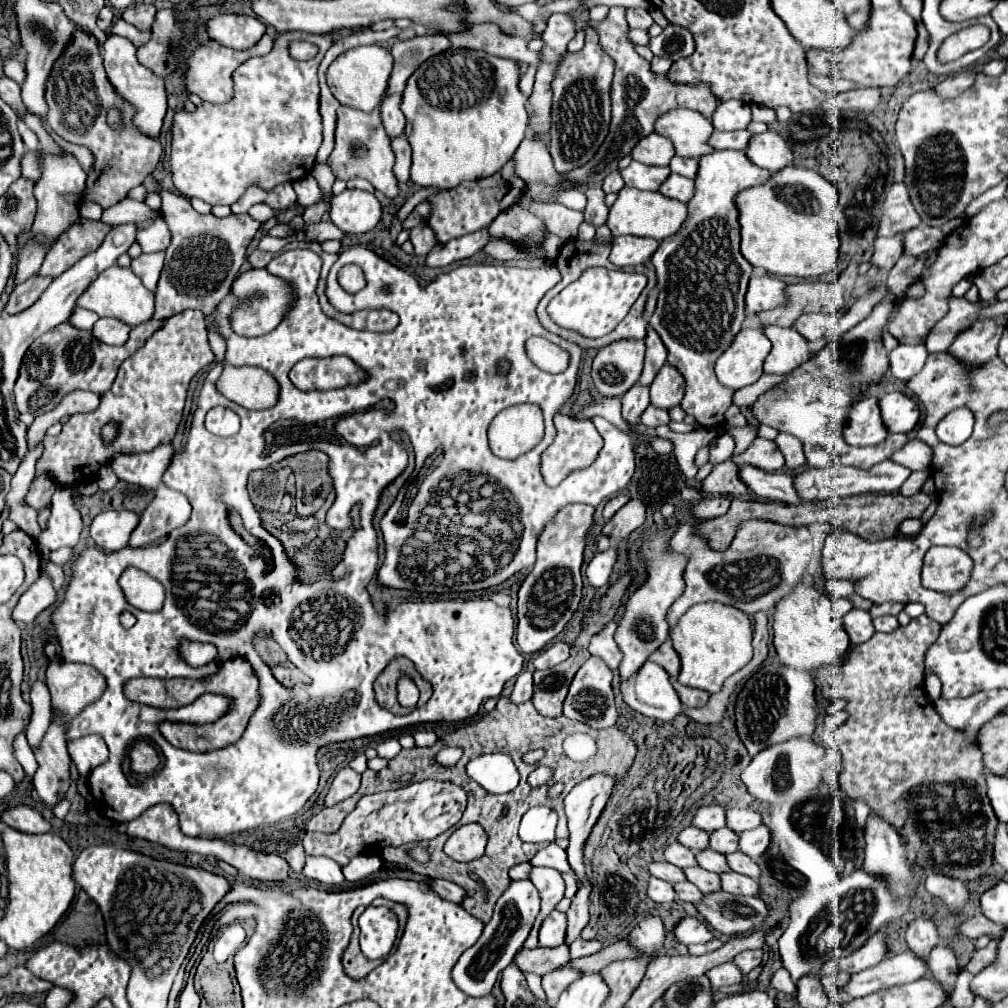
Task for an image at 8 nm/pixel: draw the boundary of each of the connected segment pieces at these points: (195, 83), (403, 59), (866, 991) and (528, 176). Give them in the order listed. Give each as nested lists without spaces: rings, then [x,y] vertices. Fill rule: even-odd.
[[[268,31],[256,45],[254,49],[246,49],[245,51],[236,51],[222,47],[216,41],[206,41],[206,43],[198,43],[196,49],[190,53],[188,57],[188,69],[184,73],[184,83],[188,93],[196,93],[202,101],[210,101],[210,103],[226,103],[232,97],[232,73],[244,61],[256,55],[266,55],[272,49],[272,33]]]
[[[422,35],[408,41],[396,41],[390,49],[394,57],[394,69],[388,81],[386,95],[392,91],[404,91],[408,77],[430,57],[446,51],[450,39],[446,35]]]
[[[900,953],[886,961],[880,961],[870,969],[850,975],[850,981],[844,985],[842,991],[848,993],[850,997],[870,995],[886,987],[916,981],[926,973],[928,973],[926,961],[922,961],[920,957],[914,957],[914,953]]]
[[[526,133],[526,139],[516,149],[512,161],[514,161],[514,171],[524,181],[556,183],[556,179],[560,179],[552,165],[552,157],[548,149],[540,141],[536,141],[530,133]]]

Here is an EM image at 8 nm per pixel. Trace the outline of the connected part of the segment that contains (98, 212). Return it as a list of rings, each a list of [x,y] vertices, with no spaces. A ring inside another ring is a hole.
[[[82,203],[80,205],[80,215],[86,217],[86,219],[92,219],[92,221],[100,221],[102,219],[102,207],[100,205],[94,205],[94,203]]]

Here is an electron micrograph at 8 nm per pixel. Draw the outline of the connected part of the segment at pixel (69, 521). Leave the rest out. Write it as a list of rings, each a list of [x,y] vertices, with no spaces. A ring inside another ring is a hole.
[[[55,492],[51,500],[50,519],[46,527],[36,541],[42,547],[60,549],[70,547],[70,544],[77,544],[82,531],[82,518],[75,508],[71,496],[61,496],[61,492]]]

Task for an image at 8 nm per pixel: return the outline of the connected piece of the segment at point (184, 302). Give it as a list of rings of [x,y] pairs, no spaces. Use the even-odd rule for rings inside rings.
[[[160,191],[162,197],[162,219],[172,231],[172,243],[166,249],[164,269],[156,289],[156,311],[152,319],[168,319],[186,309],[200,309],[210,315],[218,301],[230,293],[230,285],[236,279],[240,265],[246,257],[246,247],[254,239],[260,223],[250,215],[228,215],[224,219],[210,215],[200,215],[192,209],[190,201],[182,195]],[[224,241],[226,249],[220,249]]]

